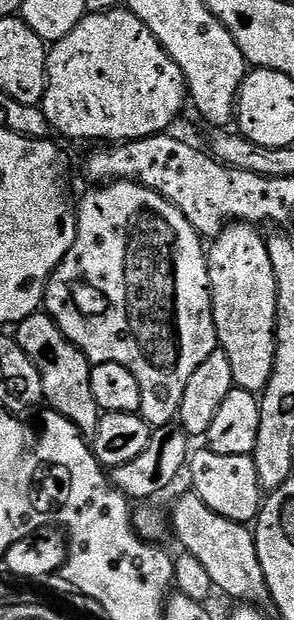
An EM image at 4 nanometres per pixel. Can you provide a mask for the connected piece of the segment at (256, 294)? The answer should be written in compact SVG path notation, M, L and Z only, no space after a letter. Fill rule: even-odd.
M231 222L223 228L220 235L213 237L212 243L209 245L208 255L206 257L206 265L210 271L210 304L214 308L214 321L216 322L216 330L218 331L218 346L221 352L228 354L228 358L232 362L232 378L234 379L235 388L243 388L255 394L261 392L268 386L268 378L272 378L272 366L274 365L274 355L276 354L276 342L278 337L276 329L278 326L278 295L276 294L276 274L272 270L272 258L268 258L268 246L264 239L263 233L257 227L241 222Z

